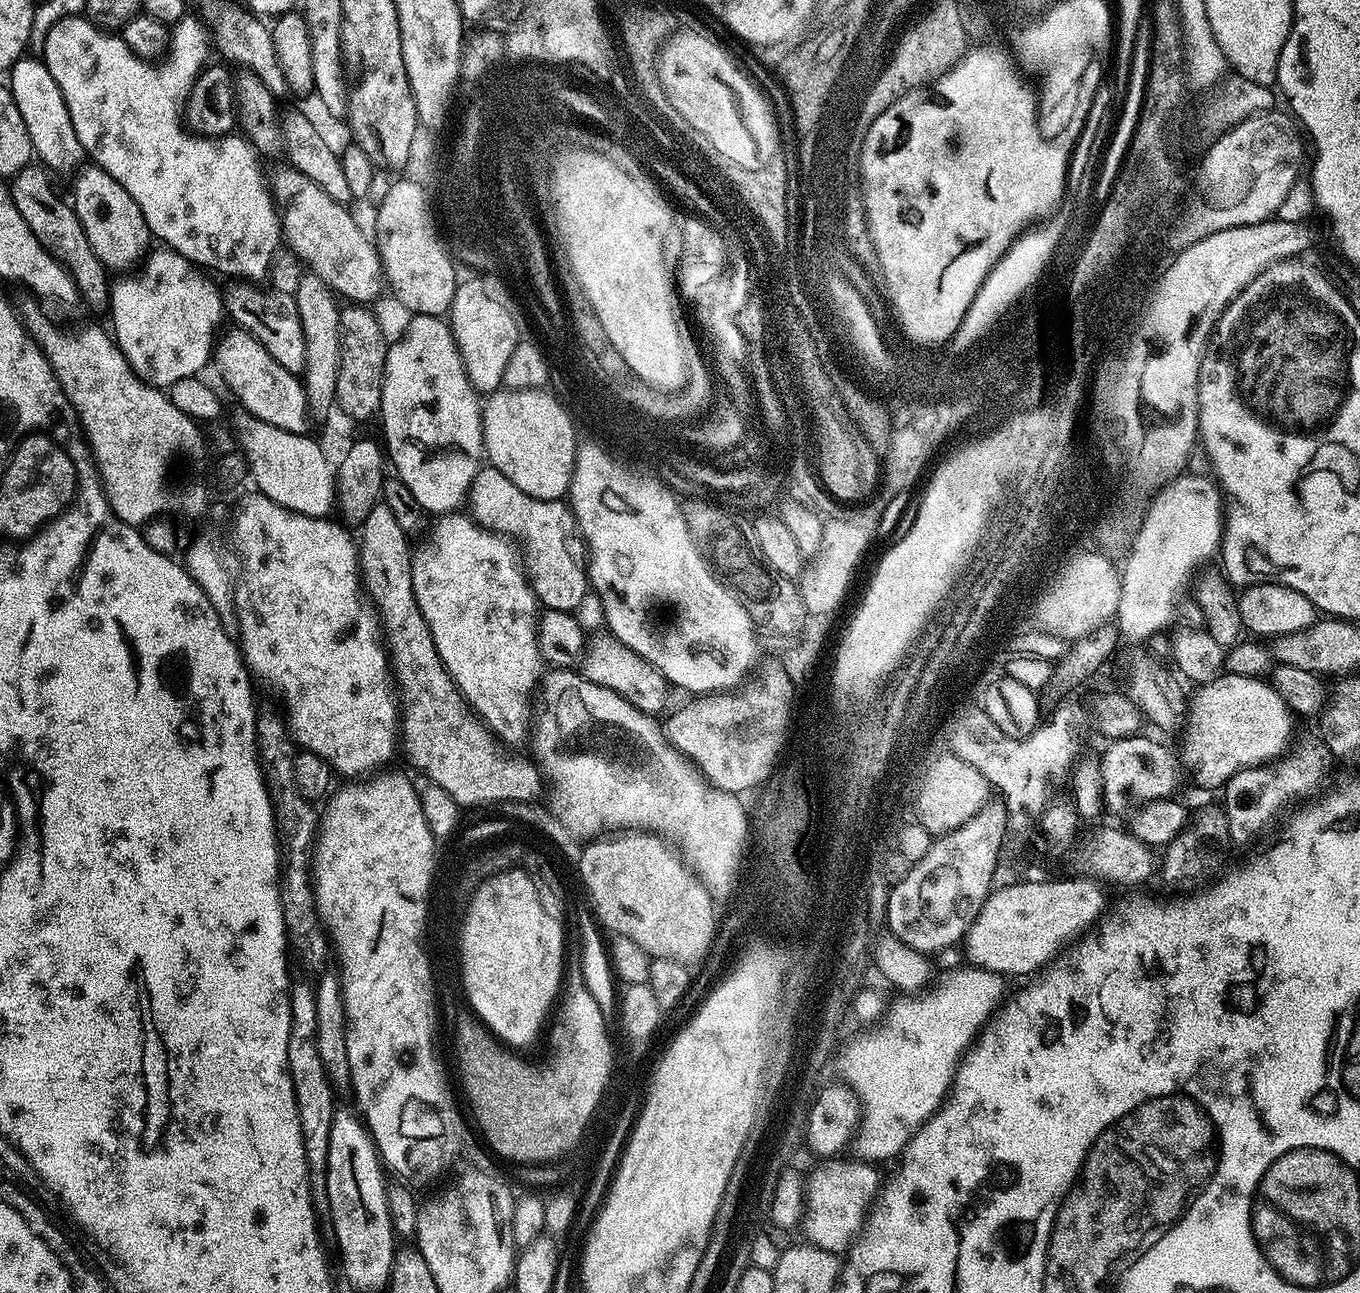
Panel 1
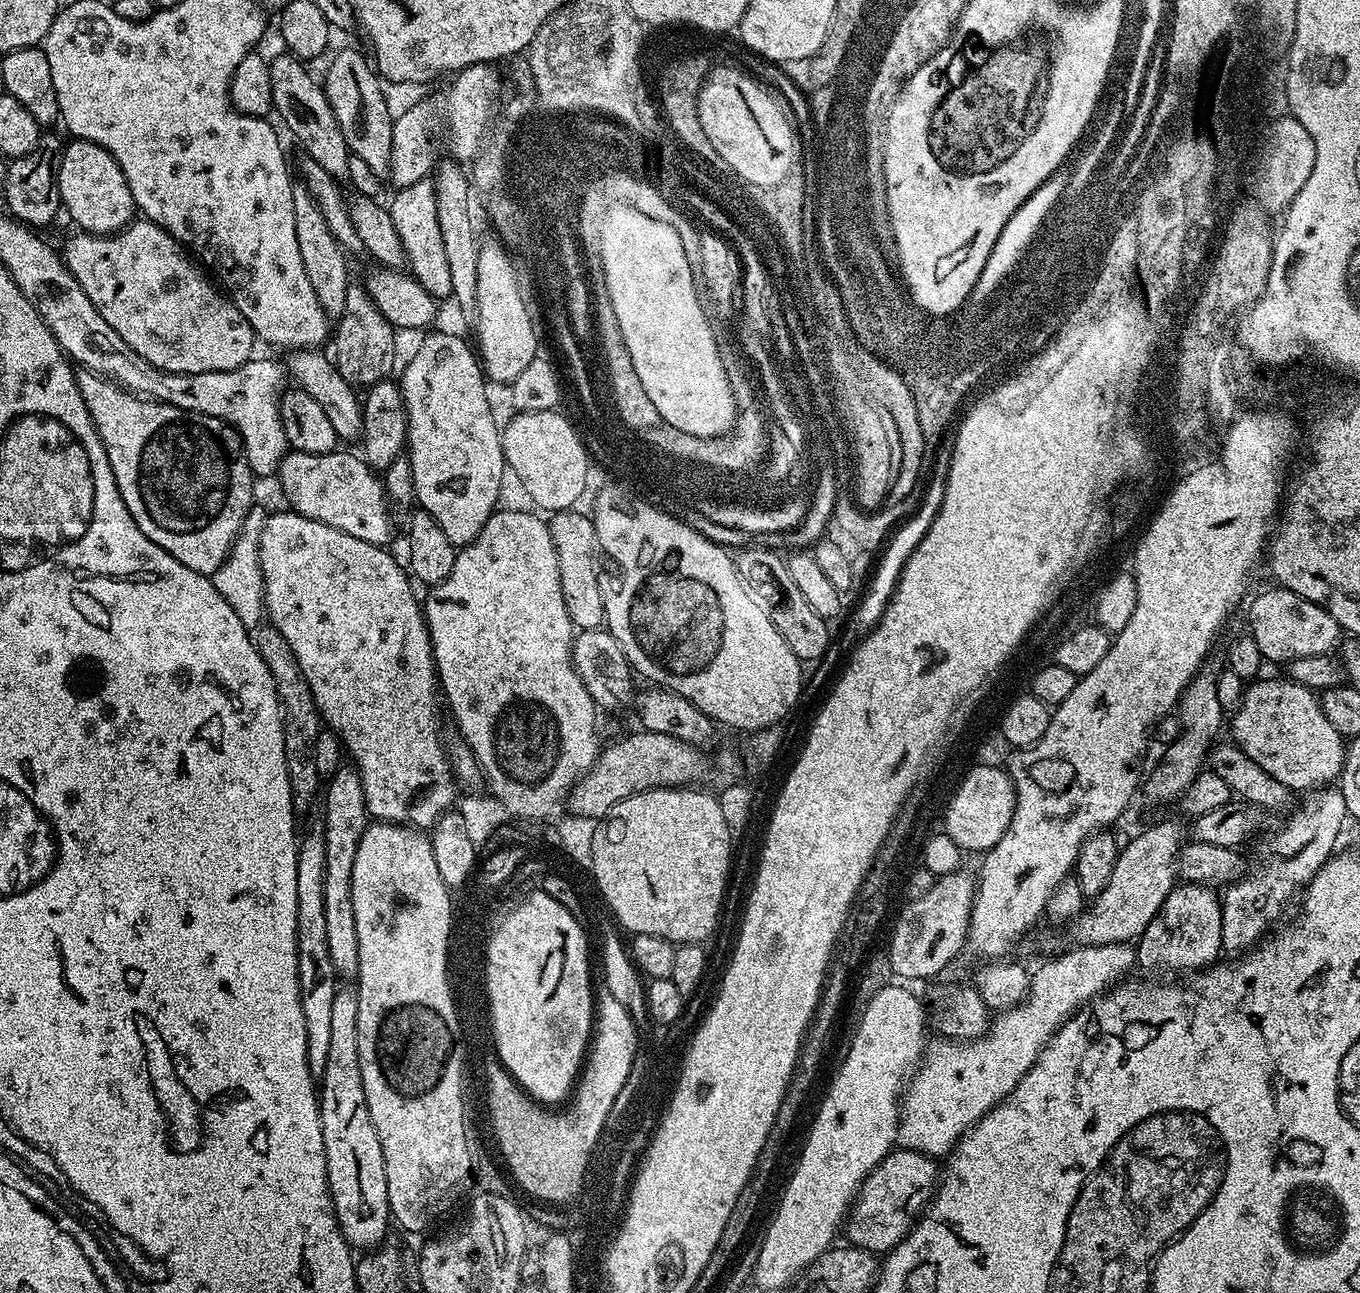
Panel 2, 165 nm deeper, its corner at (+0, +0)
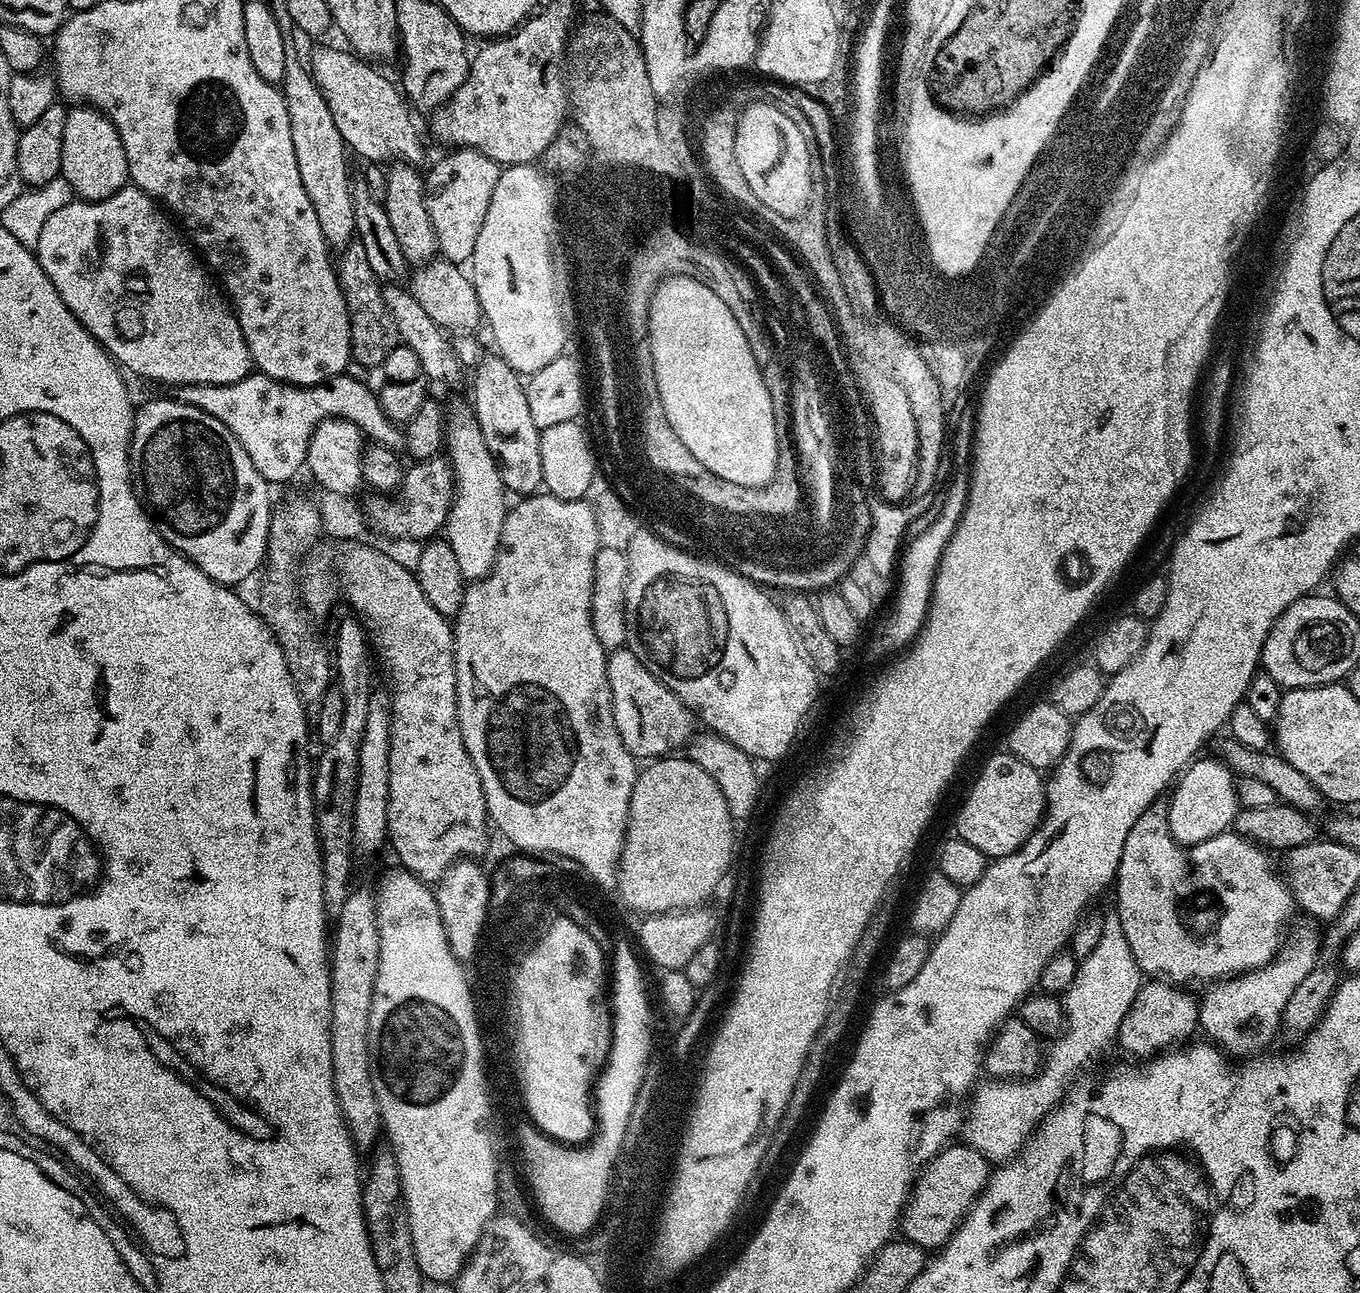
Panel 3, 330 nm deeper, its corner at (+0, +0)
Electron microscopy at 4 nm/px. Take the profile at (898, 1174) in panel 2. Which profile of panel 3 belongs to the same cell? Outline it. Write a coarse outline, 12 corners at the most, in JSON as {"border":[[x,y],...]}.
{"border":[[949,1143],[916,1176],[899,1235],[939,1249],[990,1161]]}

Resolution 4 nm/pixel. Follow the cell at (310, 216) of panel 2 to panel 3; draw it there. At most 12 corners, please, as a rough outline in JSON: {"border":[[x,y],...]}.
{"border":[[285,39],[280,89],[324,240],[351,243],[352,182],[329,104]]}

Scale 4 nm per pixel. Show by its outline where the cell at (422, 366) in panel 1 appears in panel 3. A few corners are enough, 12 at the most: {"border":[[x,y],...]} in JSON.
{"border":[[471,415],[447,417],[442,532],[465,581],[492,569],[506,489]]}

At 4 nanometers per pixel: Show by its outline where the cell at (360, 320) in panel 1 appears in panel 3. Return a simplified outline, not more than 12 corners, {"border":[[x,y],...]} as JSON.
{"border":[[359,242],[335,269],[352,360],[379,369],[398,347],[381,281]]}

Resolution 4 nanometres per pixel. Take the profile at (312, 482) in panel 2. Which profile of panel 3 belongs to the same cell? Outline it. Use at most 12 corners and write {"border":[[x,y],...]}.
{"border":[[440,468],[403,473],[398,494],[362,512],[385,537],[424,542],[443,529],[453,488]]}

